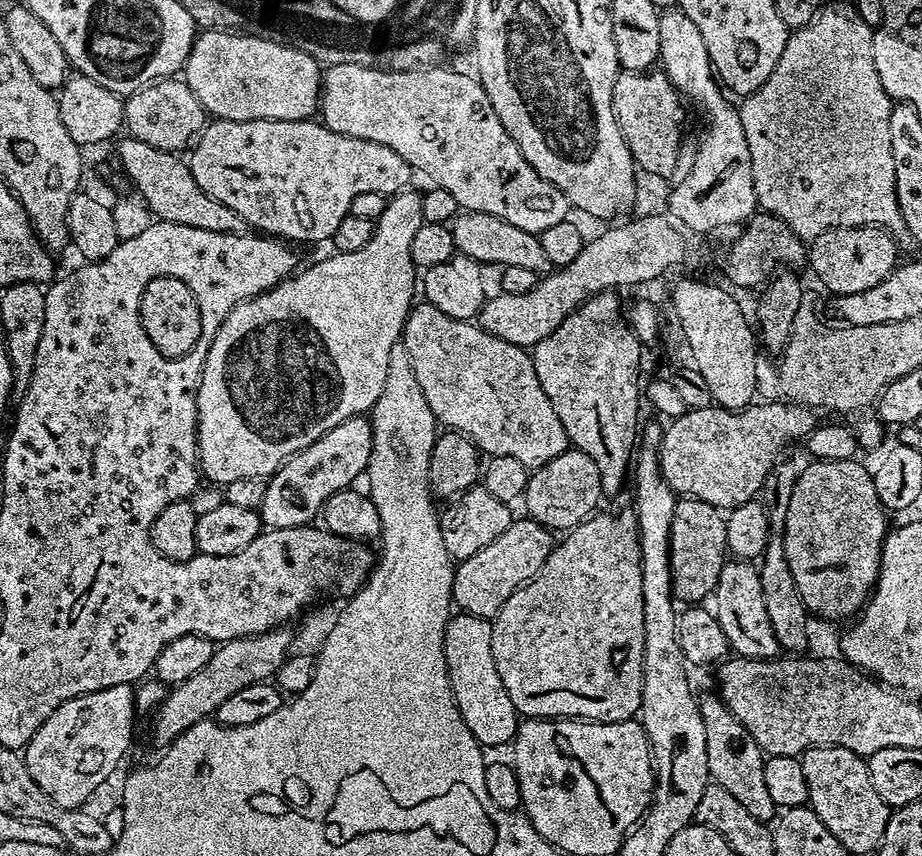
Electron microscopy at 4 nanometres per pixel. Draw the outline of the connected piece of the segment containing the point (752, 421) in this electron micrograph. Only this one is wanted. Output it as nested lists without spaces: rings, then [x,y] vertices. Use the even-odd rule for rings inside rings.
[[[753,402],[746,408],[739,410],[733,410],[731,408],[722,408],[719,406],[709,406],[707,408],[693,408],[686,410],[682,415],[675,417],[671,421],[672,424],[669,428],[663,429],[660,438],[660,474],[669,488],[676,493],[677,497],[687,498],[690,500],[701,500],[706,502],[710,506],[721,510],[731,510],[736,508],[739,504],[745,504],[748,500],[757,499],[758,493],[763,489],[764,479],[772,471],[774,465],[777,463],[778,458],[784,452],[784,448],[791,446],[795,440],[803,441],[810,435],[815,429],[818,423],[817,413],[813,409],[805,408],[803,404],[793,404],[791,402],[779,402],[780,404],[759,404],[759,402]]]

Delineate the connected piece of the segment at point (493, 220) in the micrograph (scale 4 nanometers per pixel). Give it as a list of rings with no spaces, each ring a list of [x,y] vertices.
[[[465,212],[453,216],[450,221],[455,251],[468,256],[482,266],[523,266],[526,270],[534,270],[538,274],[549,271],[550,265],[546,254],[542,254],[540,237],[537,233],[518,230],[518,226],[510,226],[502,218],[481,212]]]

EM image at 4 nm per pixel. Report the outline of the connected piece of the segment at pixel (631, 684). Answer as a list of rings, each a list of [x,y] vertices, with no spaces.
[[[631,511],[624,512],[621,516],[615,516],[612,512],[602,512],[589,516],[575,528],[567,529],[563,533],[564,541],[561,544],[559,541],[553,547],[552,553],[540,567],[540,573],[527,584],[517,588],[514,594],[510,594],[510,598],[506,598],[506,602],[491,621],[494,666],[498,670],[498,678],[502,678],[502,686],[510,702],[521,717],[594,720],[601,724],[609,724],[615,720],[629,719],[637,711],[640,699],[640,666],[644,662],[640,535],[636,530],[635,515]]]

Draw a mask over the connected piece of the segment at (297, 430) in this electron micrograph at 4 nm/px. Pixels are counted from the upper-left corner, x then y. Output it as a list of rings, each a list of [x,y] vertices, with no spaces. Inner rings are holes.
[[[405,190],[387,197],[380,219],[375,221],[372,237],[360,250],[354,250],[353,253],[336,252],[325,260],[310,265],[309,268],[301,267],[281,284],[276,284],[270,291],[253,298],[252,312],[264,312],[264,308],[268,308],[268,312],[272,312],[272,320],[266,320],[254,326],[252,330],[240,334],[240,338],[236,340],[228,340],[228,332],[217,330],[216,336],[220,339],[220,344],[224,344],[224,352],[226,352],[224,366],[222,366],[222,382],[236,414],[246,426],[246,428],[223,428],[219,422],[213,422],[210,419],[207,411],[200,410],[196,413],[196,454],[200,459],[199,471],[205,477],[212,476],[217,486],[234,482],[236,478],[267,478],[277,472],[288,457],[295,452],[301,452],[306,446],[322,438],[322,434],[334,430],[334,426],[346,422],[352,416],[371,413],[374,402],[378,402],[378,394],[382,394],[382,386],[386,386],[386,366],[390,366],[390,350],[401,339],[404,323],[407,322],[408,314],[414,307],[412,295],[417,295],[418,292],[418,268],[412,263],[411,243],[414,242],[415,235],[418,234],[419,228],[425,224],[425,221],[422,216],[421,193],[412,191]]]

